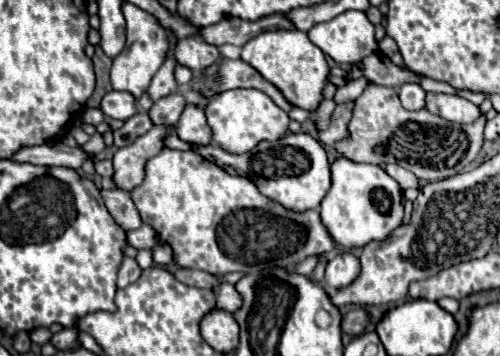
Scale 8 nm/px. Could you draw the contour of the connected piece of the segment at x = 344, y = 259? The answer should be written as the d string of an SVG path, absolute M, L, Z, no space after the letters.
M340 253L328 261L326 283L330 289L342 289L360 275L360 261L352 253Z

